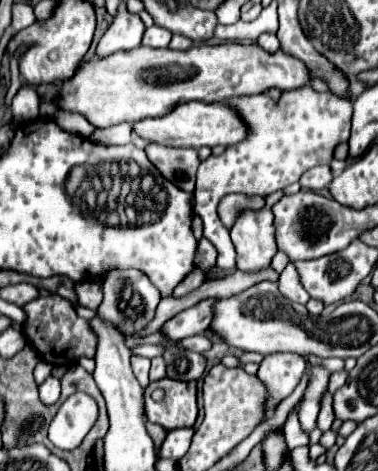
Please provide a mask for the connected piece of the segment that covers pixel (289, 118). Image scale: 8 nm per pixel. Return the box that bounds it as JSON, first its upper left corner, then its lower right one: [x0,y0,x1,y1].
[196,88,352,268]

